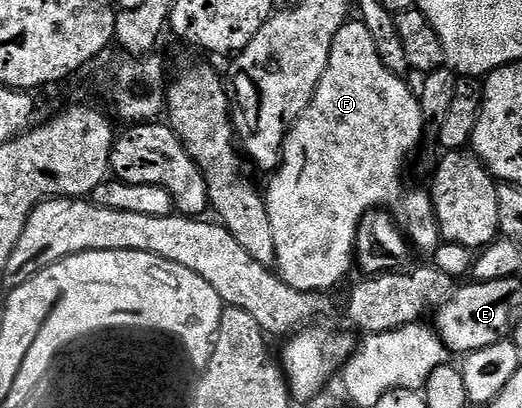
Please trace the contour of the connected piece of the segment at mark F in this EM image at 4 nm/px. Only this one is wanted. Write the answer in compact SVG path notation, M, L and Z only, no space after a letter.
M350 21L341 26L341 31L335 33L335 41L331 45L331 57L329 67L323 73L307 109L294 121L289 132L285 134L285 144L281 147L281 164L277 170L272 172L269 183L269 191L264 192L265 208L271 221L271 230L275 232L275 257L277 258L275 270L281 279L291 289L300 291L319 291L322 293L332 292L332 287L337 287L349 275L349 270L355 267L355 252L357 250L357 226L361 223L361 218L368 211L388 208L388 203L393 203L392 210L402 231L405 232L410 244L421 251L436 252L442 246L443 240L439 221L435 217L435 205L433 204L432 194L425 191L409 191L406 195L401 195L401 174L405 171L405 162L409 159L409 154L421 143L421 138L425 135L427 124L421 112L421 100L411 88L405 84L406 80L400 75L396 75L391 69L387 69L379 61L379 52L375 49L375 41L371 38L371 33L367 33L367 25L359 21Z

